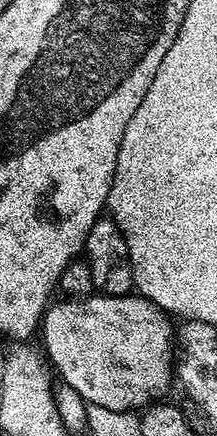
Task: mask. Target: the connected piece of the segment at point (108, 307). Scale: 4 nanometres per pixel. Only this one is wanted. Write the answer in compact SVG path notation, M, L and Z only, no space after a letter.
M88 296L82 300L65 301L69 302L56 301L48 305L41 323L41 338L43 334L50 356L58 372L63 374L62 381L76 390L84 402L101 408L139 412L162 399L159 397L166 392L171 376L173 380L172 319L142 296Z

